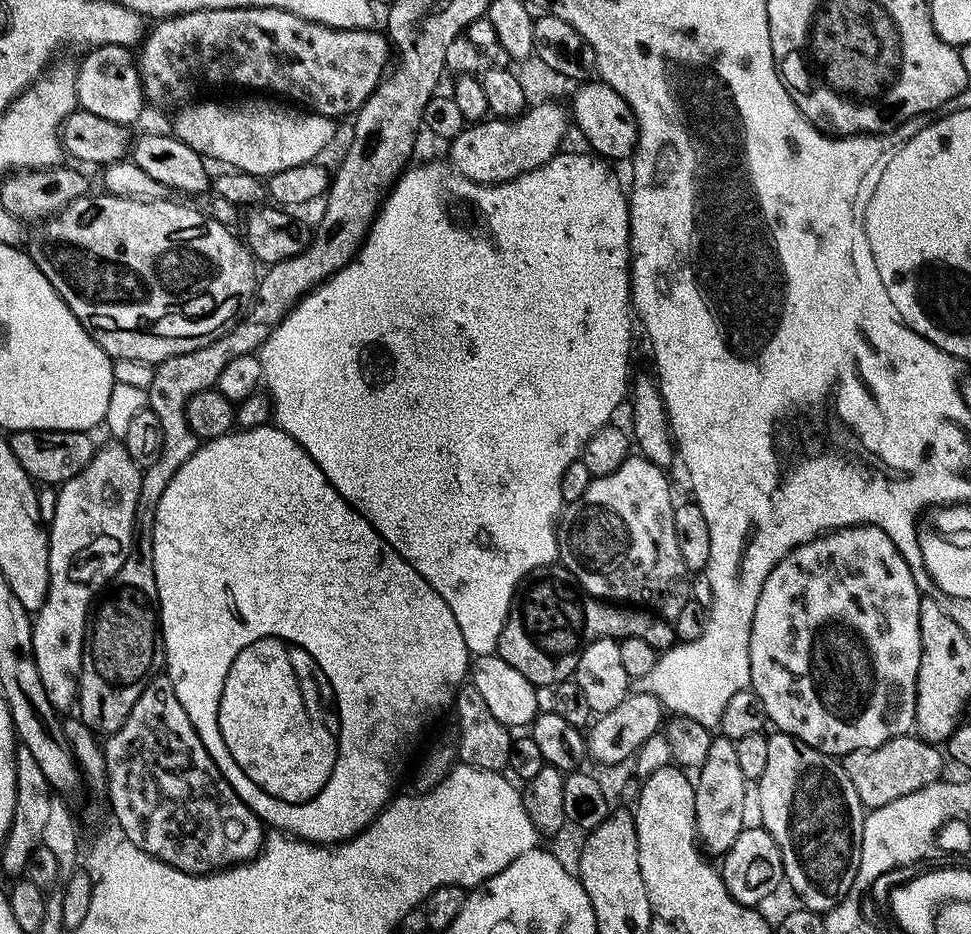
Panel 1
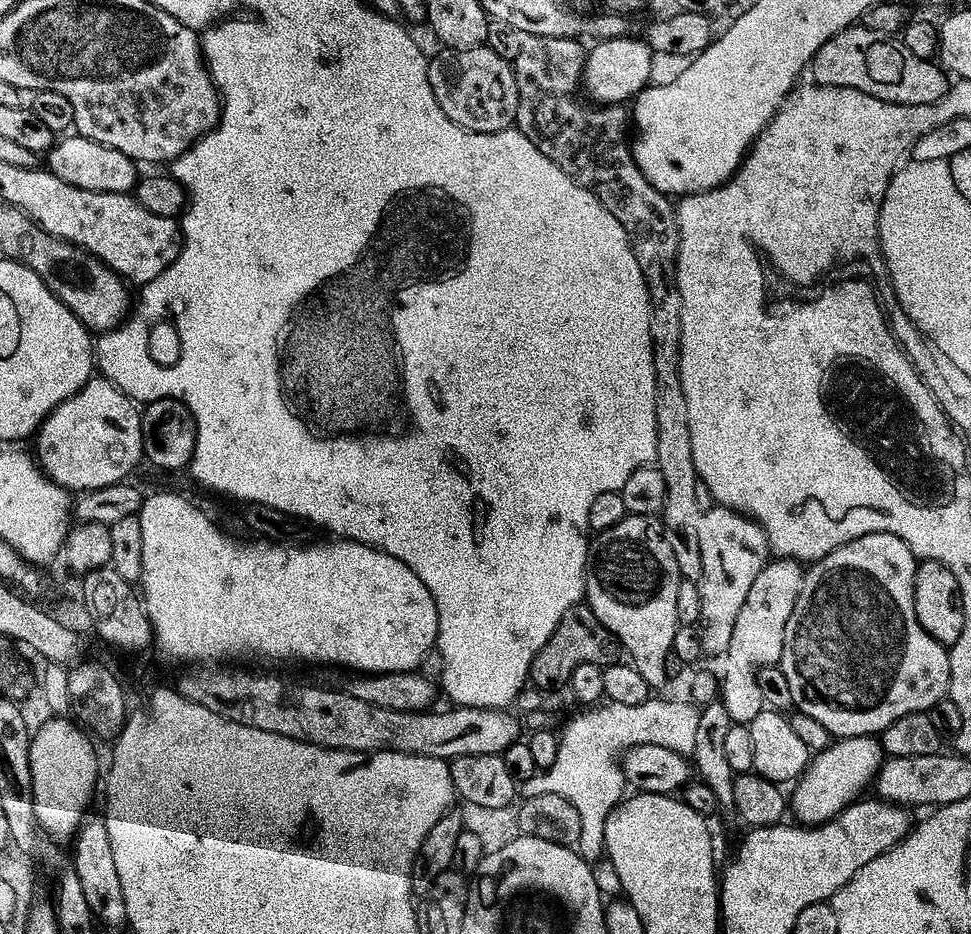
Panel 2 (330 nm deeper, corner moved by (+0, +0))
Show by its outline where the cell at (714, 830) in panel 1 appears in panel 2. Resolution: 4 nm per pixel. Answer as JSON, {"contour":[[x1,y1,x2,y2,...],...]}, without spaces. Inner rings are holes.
{"contour":[[773,559,762,574,758,574,746,598,746,606,742,606,742,614,738,614,734,638,730,638,730,650,723,661,724,676,722,672,722,683,718,688,719,699,726,706,726,714,730,714,733,725,750,726,758,714,766,711,762,690,758,687,760,669,779,665,786,642,784,631,790,626,796,599,802,594,805,571,805,565,798,560]]}

